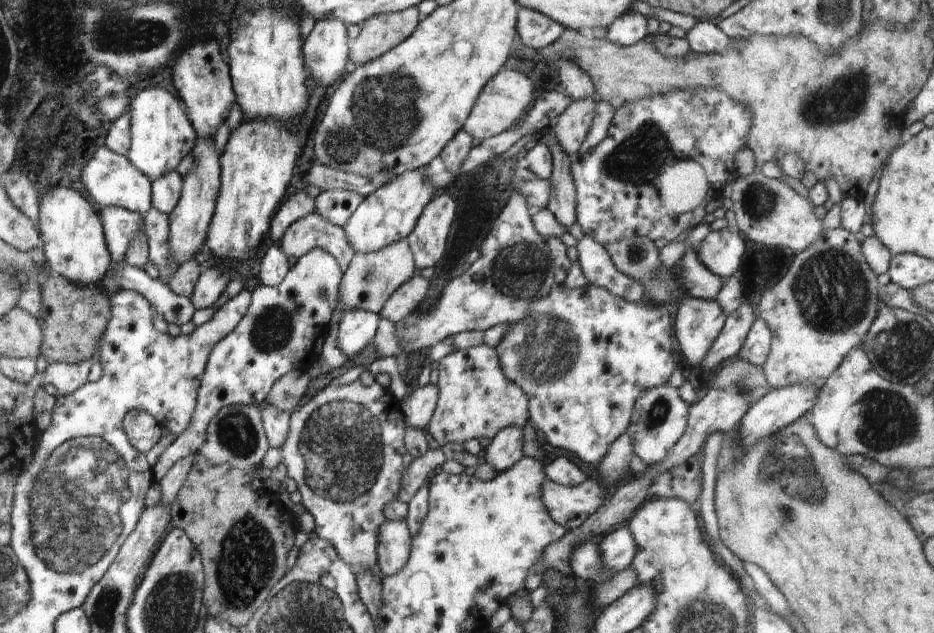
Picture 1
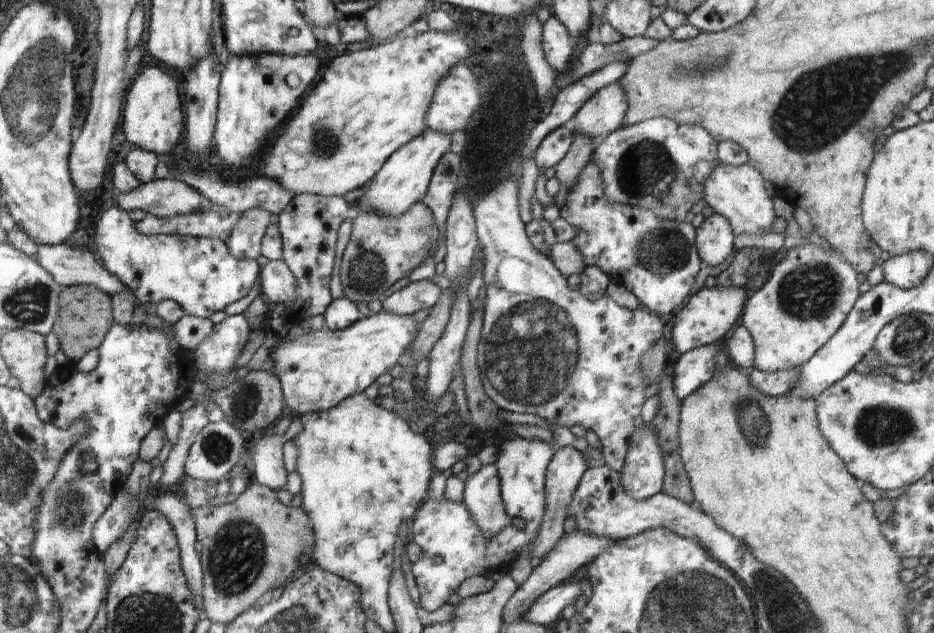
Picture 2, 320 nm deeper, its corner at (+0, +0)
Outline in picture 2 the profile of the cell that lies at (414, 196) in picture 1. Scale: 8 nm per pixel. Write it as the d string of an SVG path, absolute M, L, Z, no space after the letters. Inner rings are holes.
M426 129L423 133L415 136L411 142L400 147L386 163L382 170L372 180L372 184L363 190L363 195L356 203L358 211L376 211L387 215L400 216L408 212L409 208L415 206L427 194L430 186L431 176L435 168L448 152L448 134L437 130Z

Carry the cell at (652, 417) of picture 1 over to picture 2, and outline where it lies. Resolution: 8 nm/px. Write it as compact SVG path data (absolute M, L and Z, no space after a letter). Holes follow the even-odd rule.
M651 422L635 436L635 446L627 453L619 473L620 484L632 500L640 502L661 492L665 468Z

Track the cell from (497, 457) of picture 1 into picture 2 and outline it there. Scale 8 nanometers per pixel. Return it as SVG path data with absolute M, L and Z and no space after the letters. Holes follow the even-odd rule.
M494 463L482 465L473 476L464 478L463 503L485 537L498 535L511 523L502 497L502 481Z

